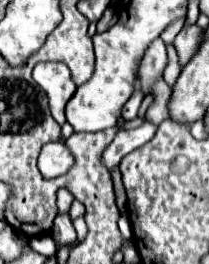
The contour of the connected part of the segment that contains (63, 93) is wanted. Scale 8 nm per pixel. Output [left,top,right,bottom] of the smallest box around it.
[34,62,76,124]

